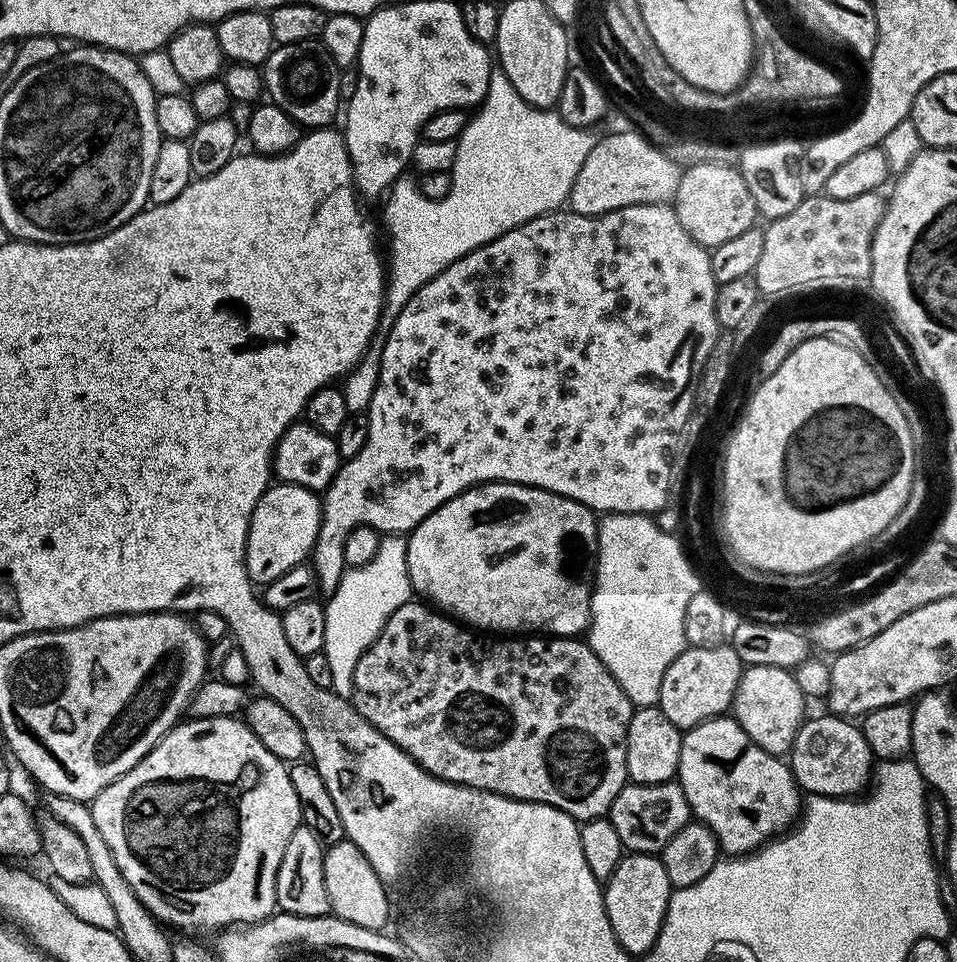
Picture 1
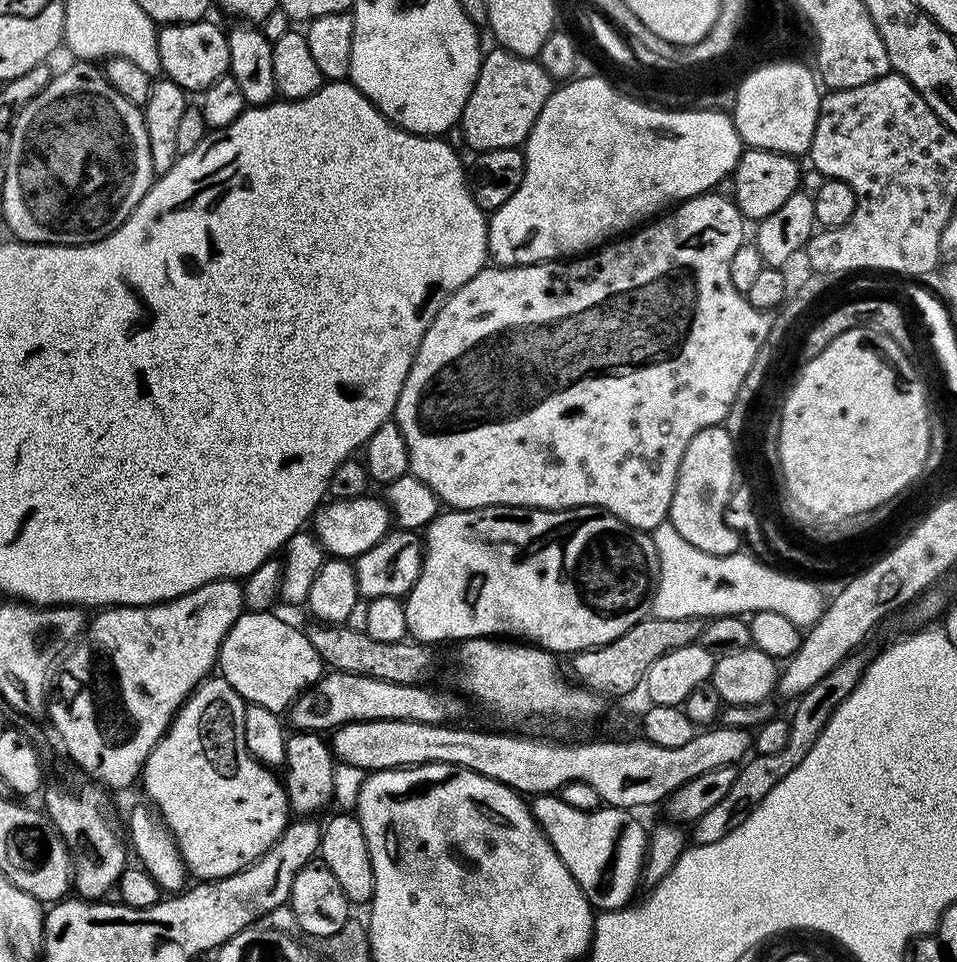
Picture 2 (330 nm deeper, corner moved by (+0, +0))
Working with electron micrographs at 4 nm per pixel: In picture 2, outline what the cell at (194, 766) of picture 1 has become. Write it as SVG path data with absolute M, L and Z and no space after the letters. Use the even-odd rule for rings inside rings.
M209 678L203 680L200 685L192 691L192 695L185 700L184 705L172 720L172 725L165 732L164 737L154 746L154 750L149 754L148 761L144 763L142 773L142 785L144 784L144 792L152 799L151 807L158 813L159 819L163 826L167 828L169 834L172 835L176 843L177 850L184 860L187 871L191 873L197 881L217 880L218 878L226 878L230 874L240 872L249 864L259 860L260 856L270 850L270 846L274 846L274 842L278 842L278 838L288 829L290 823L290 809L288 807L288 795L284 789L281 777L277 775L273 769L265 766L256 757L248 753L246 746L246 738L244 737L244 709L246 707L245 700L240 697L234 690L234 686L230 686L230 682L226 682L223 678Z

